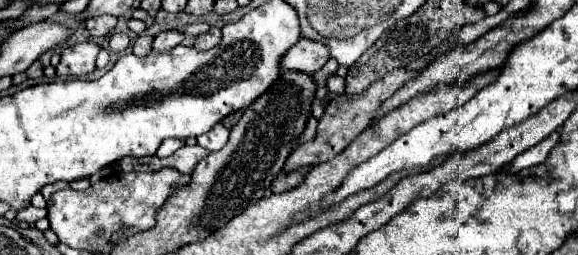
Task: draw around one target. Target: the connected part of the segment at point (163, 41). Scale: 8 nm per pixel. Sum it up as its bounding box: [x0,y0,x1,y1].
[152,30,184,52]

